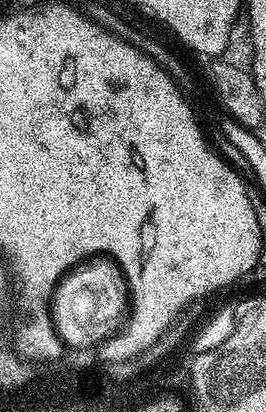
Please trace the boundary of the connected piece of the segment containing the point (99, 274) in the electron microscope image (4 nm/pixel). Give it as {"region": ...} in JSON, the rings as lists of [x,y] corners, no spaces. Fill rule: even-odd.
{"region":[[[94,248],[94,252],[82,252],[78,260],[70,260],[54,284],[50,284],[50,296],[46,299],[46,316],[50,316],[50,328],[58,352],[63,358],[77,348],[94,348],[107,340],[122,336],[134,320],[138,303],[134,301],[134,280],[126,272],[126,264],[110,252],[110,248]]]}

